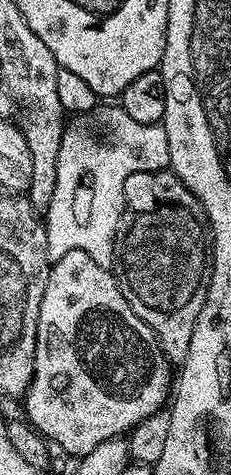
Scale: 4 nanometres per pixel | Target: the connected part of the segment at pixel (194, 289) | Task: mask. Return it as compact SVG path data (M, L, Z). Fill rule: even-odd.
M170 168L161 169L158 173L131 173L125 183L123 204L123 214L119 224L115 226L115 255L113 258L114 264L116 266L119 264L119 269L117 268L117 280L121 287L121 295L125 295L129 307L133 307L133 311L137 311L140 319L154 331L156 339L159 340L161 351L167 355L167 360L172 363L182 363L189 355L189 339L193 339L193 327L201 315L201 307L207 302L207 288L211 282L213 242L207 223L207 216L201 207L201 203L187 190L185 183L181 183L181 179L177 179L177 175L172 173Z

